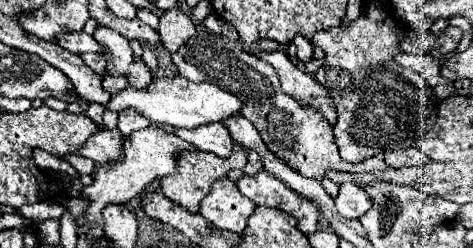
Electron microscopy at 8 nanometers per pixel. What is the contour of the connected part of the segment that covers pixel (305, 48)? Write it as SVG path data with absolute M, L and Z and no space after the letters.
M295 36L293 42L295 42L295 46L297 46L297 58L299 58L301 62L313 60L313 46L311 46L309 40L305 40L303 36Z

